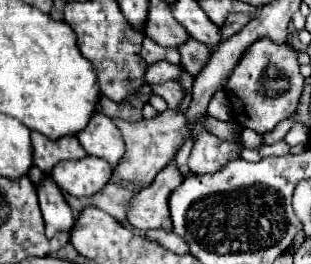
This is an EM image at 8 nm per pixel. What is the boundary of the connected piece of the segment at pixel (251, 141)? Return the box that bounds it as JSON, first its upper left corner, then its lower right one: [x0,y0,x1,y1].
[241,128,265,150]

